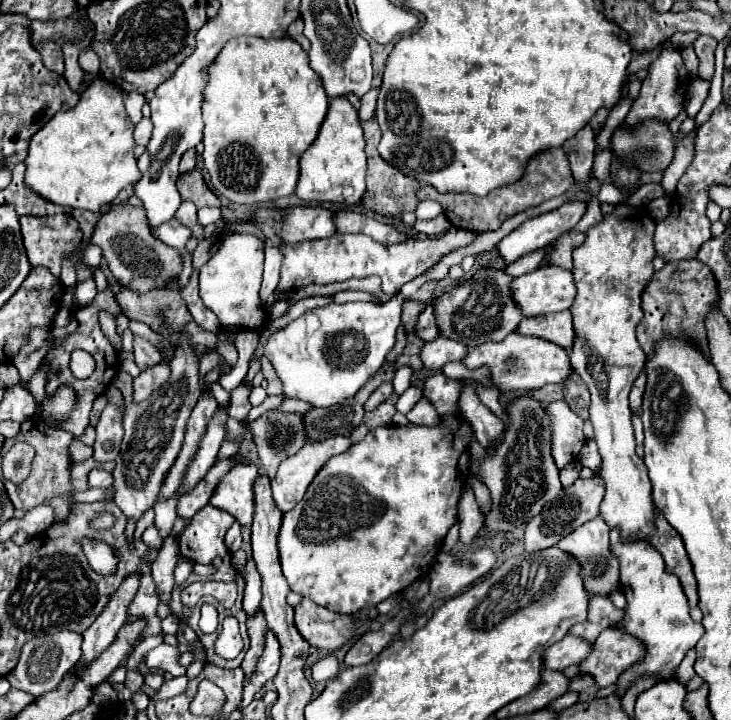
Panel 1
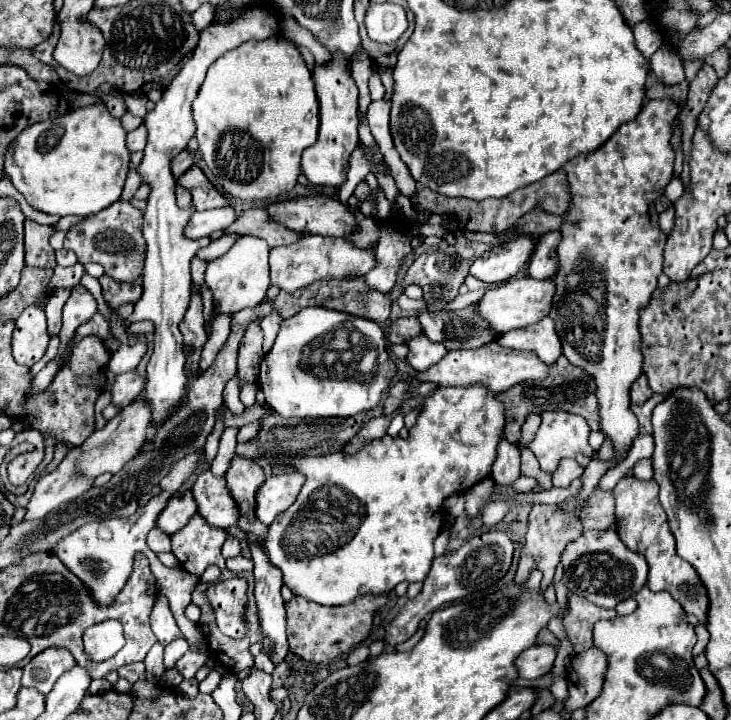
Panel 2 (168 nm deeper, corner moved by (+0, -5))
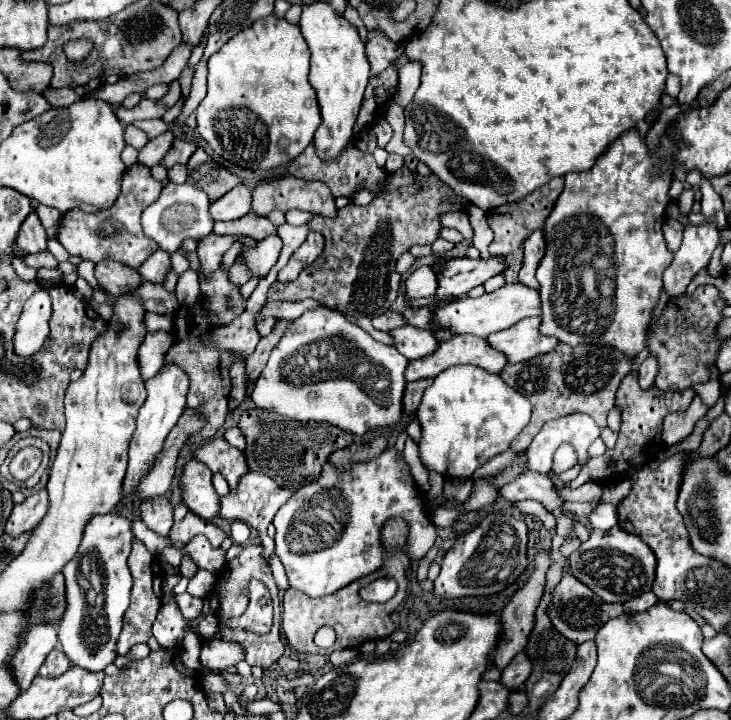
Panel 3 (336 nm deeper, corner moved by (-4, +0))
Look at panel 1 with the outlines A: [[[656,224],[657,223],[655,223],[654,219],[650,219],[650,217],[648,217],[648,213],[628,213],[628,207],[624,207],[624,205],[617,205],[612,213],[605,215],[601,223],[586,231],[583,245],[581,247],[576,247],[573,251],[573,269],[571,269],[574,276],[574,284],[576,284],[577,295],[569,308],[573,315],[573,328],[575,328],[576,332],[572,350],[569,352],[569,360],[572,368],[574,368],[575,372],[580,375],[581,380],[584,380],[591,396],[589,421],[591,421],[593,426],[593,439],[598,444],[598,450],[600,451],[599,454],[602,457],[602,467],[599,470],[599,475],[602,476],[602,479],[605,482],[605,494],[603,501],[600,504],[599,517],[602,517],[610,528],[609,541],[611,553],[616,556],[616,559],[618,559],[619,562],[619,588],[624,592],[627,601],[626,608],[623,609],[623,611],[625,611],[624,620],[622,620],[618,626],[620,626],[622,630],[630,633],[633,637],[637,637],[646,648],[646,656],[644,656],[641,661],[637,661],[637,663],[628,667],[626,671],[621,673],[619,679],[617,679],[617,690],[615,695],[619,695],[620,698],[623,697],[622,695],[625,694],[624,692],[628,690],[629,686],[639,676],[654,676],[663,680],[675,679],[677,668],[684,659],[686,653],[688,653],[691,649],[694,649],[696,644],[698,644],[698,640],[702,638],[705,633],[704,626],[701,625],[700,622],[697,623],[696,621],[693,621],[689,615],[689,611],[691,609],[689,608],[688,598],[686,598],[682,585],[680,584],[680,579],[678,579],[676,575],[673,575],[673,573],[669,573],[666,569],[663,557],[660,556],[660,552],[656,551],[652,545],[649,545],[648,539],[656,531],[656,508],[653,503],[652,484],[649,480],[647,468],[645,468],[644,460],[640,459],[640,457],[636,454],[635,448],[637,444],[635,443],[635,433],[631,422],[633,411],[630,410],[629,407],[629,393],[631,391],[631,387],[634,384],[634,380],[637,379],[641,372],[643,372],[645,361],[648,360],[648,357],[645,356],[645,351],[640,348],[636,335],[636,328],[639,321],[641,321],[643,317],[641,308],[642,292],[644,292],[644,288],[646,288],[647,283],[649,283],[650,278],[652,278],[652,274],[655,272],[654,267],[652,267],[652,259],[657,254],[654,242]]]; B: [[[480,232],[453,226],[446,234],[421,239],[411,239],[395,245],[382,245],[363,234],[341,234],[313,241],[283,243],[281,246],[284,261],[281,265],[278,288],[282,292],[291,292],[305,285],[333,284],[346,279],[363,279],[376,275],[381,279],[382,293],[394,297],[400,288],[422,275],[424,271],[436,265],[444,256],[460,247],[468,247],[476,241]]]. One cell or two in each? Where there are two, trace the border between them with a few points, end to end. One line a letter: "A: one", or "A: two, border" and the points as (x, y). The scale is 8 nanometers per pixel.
A: two, border (610, 529), (615, 528), (618, 531), (618, 536), (624, 541), (647, 542)
B: one

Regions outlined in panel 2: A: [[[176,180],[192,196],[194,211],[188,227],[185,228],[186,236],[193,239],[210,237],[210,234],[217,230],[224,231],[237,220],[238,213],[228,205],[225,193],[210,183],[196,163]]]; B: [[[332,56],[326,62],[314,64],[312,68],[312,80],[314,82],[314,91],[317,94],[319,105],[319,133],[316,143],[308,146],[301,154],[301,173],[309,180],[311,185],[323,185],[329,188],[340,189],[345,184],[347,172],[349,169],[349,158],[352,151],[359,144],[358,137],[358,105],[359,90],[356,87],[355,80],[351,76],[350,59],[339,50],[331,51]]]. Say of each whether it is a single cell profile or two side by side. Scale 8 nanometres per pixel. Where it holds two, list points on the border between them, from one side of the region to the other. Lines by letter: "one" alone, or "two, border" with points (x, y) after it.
A: two, border (227, 205), (210, 208), (194, 210)
B: one

